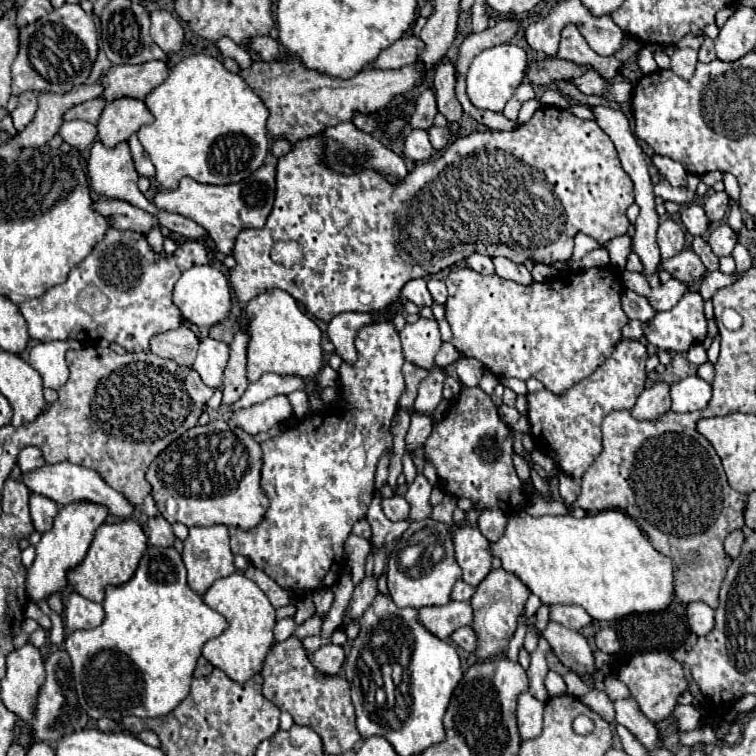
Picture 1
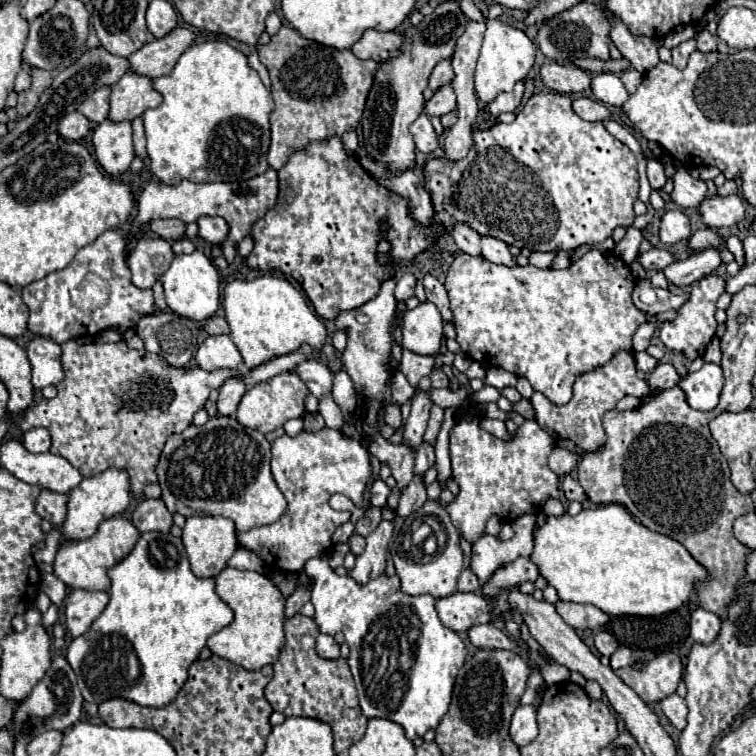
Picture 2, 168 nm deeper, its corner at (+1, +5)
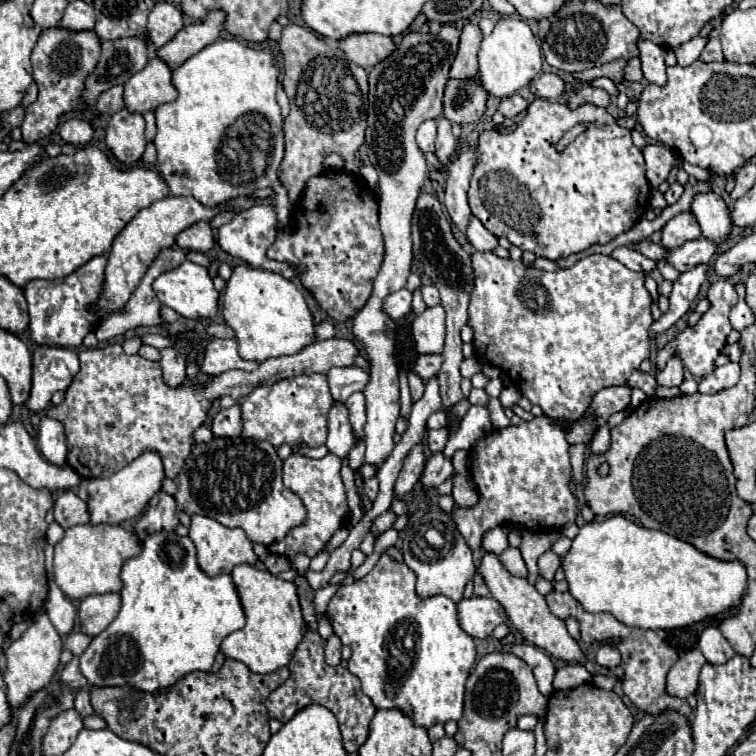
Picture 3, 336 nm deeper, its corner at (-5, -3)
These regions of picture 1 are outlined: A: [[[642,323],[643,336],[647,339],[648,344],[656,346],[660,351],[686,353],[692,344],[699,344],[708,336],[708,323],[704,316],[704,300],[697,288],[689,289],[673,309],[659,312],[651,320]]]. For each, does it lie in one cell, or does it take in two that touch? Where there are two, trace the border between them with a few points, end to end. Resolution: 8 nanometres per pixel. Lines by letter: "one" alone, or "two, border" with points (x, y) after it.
A: one

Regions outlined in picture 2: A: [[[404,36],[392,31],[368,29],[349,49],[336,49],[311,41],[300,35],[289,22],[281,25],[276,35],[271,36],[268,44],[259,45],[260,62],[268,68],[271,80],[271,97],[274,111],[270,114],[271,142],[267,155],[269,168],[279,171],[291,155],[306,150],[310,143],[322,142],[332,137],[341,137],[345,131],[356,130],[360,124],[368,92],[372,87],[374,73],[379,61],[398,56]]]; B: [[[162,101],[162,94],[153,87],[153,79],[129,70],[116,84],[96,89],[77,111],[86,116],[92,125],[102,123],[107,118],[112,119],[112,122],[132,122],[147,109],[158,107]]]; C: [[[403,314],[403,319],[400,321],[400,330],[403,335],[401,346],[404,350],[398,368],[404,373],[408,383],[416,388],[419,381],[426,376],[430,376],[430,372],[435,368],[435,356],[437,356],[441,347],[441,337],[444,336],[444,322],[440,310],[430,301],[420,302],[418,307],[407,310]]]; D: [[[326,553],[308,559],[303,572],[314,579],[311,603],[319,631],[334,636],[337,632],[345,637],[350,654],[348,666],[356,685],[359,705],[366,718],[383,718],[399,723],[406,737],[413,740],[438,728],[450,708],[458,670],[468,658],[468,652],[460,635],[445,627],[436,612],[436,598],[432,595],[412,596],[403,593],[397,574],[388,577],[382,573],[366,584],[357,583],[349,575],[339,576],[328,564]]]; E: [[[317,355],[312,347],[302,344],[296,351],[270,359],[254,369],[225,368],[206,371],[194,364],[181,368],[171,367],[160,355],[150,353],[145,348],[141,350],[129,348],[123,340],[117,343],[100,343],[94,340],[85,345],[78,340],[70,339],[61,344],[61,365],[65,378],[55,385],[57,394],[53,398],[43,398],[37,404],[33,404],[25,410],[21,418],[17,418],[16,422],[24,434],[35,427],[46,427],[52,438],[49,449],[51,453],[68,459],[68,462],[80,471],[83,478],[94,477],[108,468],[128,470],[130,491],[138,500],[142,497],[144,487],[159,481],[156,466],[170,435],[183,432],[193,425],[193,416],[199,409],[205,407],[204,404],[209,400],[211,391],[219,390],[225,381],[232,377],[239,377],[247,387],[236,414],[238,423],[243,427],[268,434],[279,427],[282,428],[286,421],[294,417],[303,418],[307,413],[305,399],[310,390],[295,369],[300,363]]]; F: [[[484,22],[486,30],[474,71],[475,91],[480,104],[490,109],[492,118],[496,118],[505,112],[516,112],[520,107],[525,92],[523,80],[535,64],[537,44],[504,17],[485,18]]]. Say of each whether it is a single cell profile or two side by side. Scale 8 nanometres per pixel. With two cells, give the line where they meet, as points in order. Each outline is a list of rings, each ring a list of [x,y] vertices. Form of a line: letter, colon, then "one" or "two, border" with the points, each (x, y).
A: two, border (350, 50), (359, 58), (373, 59), (377, 62)
B: two, border (111, 86), (108, 100), (109, 117)
C: two, border (404, 349), (407, 348), (419, 354), (432, 354), (434, 356)
D: one
E: two, border (294, 372), (280, 372), (247, 388)
F: two, border (522, 81), (520, 80), (509, 91), (500, 92), (485, 106)

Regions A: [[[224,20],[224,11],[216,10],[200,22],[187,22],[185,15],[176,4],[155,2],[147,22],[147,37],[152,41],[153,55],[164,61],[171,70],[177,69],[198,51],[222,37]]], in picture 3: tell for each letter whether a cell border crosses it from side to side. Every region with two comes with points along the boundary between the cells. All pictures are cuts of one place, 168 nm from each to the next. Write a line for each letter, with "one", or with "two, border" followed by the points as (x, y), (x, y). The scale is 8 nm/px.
A: two, border (187, 22), (169, 40), (154, 49)

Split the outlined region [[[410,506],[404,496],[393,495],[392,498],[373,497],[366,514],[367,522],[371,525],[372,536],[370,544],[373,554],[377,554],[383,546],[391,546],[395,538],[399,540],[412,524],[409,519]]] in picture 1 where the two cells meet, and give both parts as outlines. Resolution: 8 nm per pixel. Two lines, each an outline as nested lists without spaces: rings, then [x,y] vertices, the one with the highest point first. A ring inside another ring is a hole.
[[[393,495],[392,498],[382,498],[383,512],[391,521],[402,521],[409,517],[410,506],[404,496]]]
[[[382,496],[373,497],[373,501],[368,506],[366,514],[367,522],[371,525],[372,536],[370,537],[370,544],[373,554],[377,554],[383,546],[391,546],[389,542],[393,542],[395,538],[399,540],[412,524],[412,520],[406,517],[406,520],[391,521],[385,516],[382,507]]]

